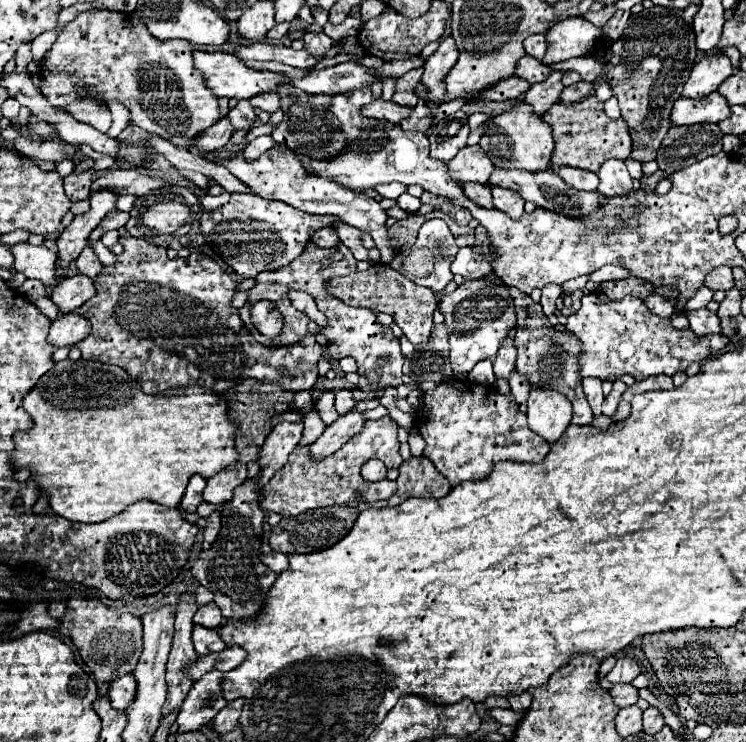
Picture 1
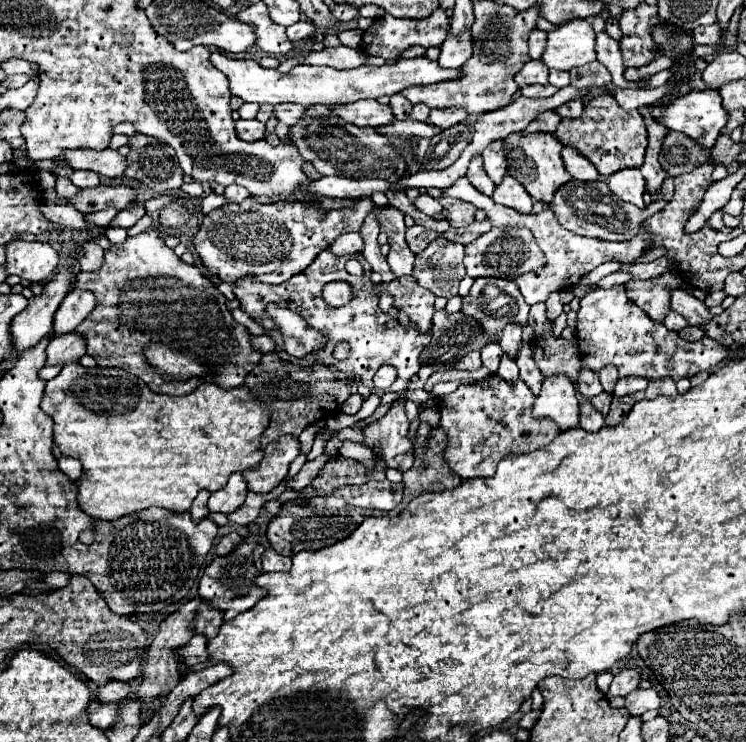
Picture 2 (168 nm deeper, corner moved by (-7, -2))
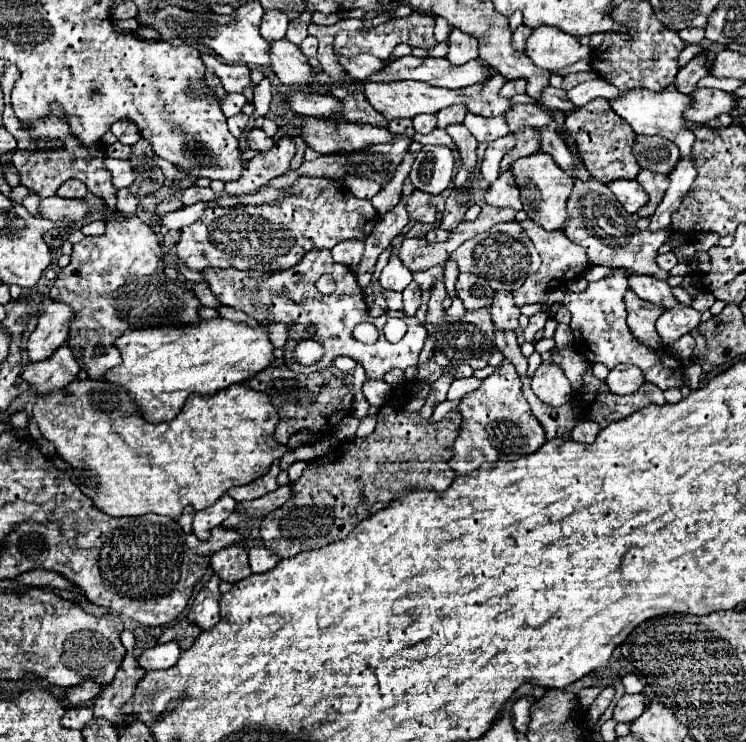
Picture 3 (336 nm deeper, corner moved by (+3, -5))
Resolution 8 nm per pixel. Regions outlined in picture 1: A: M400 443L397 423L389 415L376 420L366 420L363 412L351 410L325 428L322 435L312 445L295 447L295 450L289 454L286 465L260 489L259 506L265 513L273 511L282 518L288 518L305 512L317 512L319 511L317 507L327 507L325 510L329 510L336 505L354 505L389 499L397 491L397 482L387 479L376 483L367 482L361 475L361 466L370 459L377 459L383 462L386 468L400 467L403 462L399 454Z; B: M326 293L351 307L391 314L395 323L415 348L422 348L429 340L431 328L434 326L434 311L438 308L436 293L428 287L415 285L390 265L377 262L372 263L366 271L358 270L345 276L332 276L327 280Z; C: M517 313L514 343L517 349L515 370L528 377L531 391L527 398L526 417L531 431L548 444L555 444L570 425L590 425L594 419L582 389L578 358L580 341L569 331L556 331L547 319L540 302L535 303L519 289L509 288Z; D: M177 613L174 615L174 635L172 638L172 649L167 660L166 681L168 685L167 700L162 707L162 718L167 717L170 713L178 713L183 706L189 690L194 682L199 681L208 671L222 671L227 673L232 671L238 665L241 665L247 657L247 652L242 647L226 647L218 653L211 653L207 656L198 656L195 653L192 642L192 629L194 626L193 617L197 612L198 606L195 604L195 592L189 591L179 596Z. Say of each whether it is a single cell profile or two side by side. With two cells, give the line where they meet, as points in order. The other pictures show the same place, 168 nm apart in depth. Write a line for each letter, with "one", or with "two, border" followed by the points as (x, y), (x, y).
A: two, border (366, 420), (356, 435), (328, 456), (321, 459), (310, 457), (308, 455), (309, 446)
B: one
C: two, border (532, 388), (550, 386), (562, 392), (571, 404), (572, 423)
D: two, border (198, 656), (187, 669), (187, 675), (194, 681)

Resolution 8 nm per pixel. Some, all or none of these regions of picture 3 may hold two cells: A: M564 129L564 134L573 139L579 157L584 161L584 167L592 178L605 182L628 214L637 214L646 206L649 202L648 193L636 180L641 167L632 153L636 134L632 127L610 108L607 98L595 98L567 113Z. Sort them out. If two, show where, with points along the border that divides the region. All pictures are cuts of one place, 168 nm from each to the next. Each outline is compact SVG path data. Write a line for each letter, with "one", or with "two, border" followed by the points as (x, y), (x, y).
A: two, border (635, 179), (619, 178), (606, 184)

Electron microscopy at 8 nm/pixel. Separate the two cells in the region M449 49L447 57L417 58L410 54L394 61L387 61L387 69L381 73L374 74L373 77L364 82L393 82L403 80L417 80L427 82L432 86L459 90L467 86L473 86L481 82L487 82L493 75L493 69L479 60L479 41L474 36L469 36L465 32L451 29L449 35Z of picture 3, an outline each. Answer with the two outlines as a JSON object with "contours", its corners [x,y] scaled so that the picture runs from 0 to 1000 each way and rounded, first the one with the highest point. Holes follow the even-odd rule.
{"contours":[[[[605,39],[601,57],[599,80],[605,86],[617,88],[634,80],[642,80],[642,55],[635,49]]],[[[550,73],[548,75],[540,75],[528,82],[519,82],[519,93],[511,98],[501,100],[500,104],[491,106],[488,111],[527,111],[540,108],[559,108],[563,111],[572,111],[579,116],[602,119],[606,121],[615,121],[617,119],[625,119],[626,116],[634,116],[645,111],[653,111],[661,101],[661,93],[649,86],[642,80],[634,80],[623,86],[609,88],[599,80],[599,77],[580,78],[574,75],[572,78],[559,78]]]]}

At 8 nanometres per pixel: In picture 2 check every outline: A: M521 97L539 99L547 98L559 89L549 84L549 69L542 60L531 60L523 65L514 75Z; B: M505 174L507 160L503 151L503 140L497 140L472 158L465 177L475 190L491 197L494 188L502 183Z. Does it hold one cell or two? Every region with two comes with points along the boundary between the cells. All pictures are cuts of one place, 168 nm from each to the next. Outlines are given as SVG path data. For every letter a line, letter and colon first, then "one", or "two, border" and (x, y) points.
A: two, border (548, 84), (535, 83), (519, 88)
B: two, border (481, 154), (483, 168), (487, 176), (496, 185)

